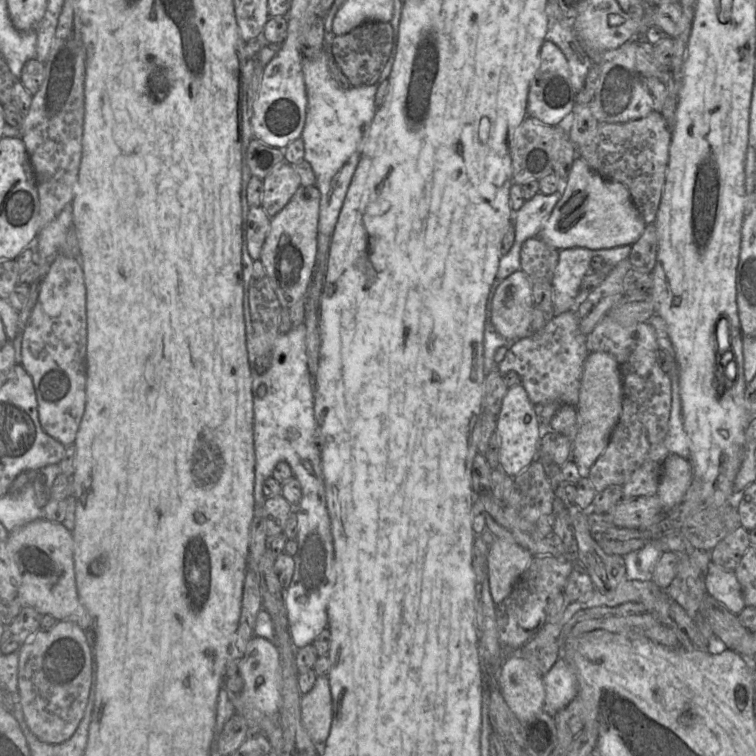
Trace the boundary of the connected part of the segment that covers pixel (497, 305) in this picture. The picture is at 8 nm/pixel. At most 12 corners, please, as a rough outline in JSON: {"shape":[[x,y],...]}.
{"shape":[[519,269],[497,286],[491,322],[502,337],[532,334],[531,280]]}

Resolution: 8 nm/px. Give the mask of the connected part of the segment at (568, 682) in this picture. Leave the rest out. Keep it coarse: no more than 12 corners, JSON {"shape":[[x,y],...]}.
{"shape":[[559,658],[543,675],[544,710],[551,716],[578,694],[577,677]]}

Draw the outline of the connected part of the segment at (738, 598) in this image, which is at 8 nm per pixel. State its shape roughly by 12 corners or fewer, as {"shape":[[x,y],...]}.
{"shape":[[711,562],[707,593],[730,612],[746,607],[735,570]]}

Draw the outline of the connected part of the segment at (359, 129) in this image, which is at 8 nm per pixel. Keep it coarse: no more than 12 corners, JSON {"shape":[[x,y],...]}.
{"shape":[[329,53],[302,59],[304,160],[320,191],[317,258],[326,257],[364,137],[374,84],[340,89]]}

